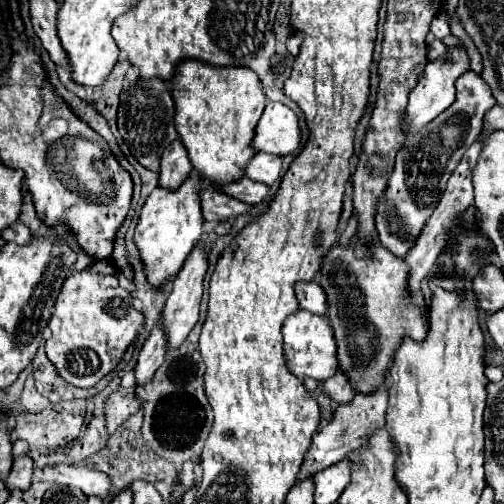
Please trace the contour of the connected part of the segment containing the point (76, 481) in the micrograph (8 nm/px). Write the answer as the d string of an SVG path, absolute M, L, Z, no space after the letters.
M53 465L43 469L43 481L53 481L59 485L75 485L85 495L97 495L103 501L113 497L113 481L109 475L95 471L85 465Z

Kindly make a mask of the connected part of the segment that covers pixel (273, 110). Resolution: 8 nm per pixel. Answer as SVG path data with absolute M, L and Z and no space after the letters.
M267 103L253 137L253 149L275 153L275 155L289 155L295 153L301 145L301 129L299 117L283 103Z

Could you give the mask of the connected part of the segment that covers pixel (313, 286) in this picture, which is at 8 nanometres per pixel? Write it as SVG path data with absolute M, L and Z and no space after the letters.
M315 281L309 283L297 283L297 301L301 309L313 313L313 315L325 315L327 313L327 295L321 285Z

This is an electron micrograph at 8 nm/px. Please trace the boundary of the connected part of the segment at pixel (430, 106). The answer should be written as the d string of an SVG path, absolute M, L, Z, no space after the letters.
M449 47L451 59L437 59L427 63L423 77L419 79L417 87L409 93L409 105L405 111L405 119L403 119L403 127L409 129L409 135L419 133L425 125L429 125L437 115L441 115L453 101L455 101L455 79L465 73L465 69L469 69L469 57L465 53L463 47Z

